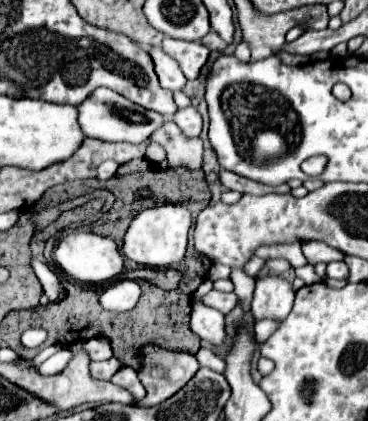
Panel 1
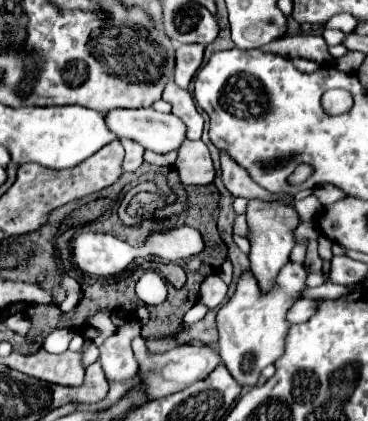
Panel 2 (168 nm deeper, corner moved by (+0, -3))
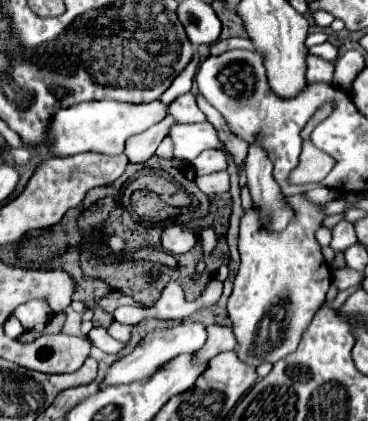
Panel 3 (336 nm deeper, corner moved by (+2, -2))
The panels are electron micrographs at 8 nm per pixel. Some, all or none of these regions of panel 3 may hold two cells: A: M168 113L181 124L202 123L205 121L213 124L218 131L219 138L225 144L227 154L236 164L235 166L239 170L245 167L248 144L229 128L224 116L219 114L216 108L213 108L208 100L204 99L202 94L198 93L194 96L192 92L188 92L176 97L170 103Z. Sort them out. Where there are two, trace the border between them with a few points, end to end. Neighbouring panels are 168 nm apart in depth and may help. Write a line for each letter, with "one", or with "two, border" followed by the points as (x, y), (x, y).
A: two, border (195, 96), (197, 107), (207, 120)

